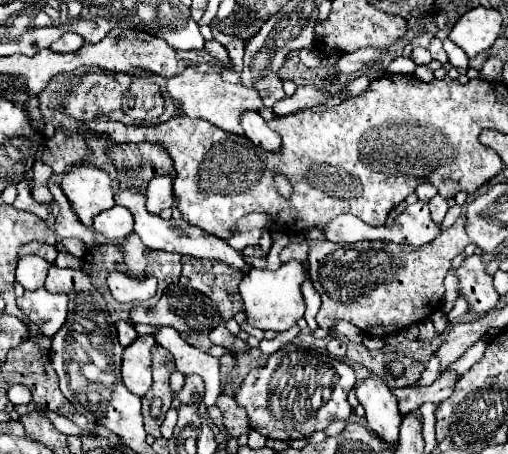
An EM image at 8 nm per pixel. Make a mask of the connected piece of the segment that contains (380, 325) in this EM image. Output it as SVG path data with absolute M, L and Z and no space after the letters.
M461 215L451 229L423 245L395 245L387 241L361 243L329 243L311 241L305 235L289 235L291 241L307 243L309 247L309 275L321 295L321 309L317 323L321 329L333 329L339 321L349 321L367 337L387 337L413 323L423 321L439 309L445 295L443 279L451 269L451 261L469 245L465 233L465 215Z

